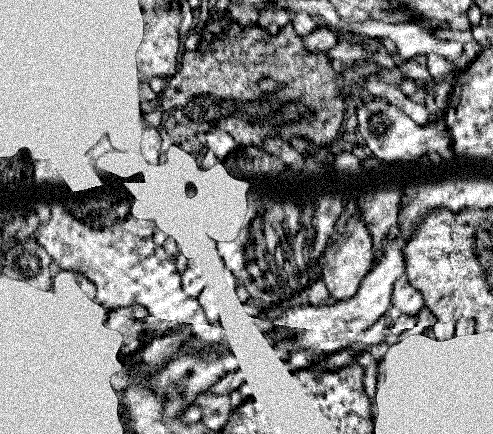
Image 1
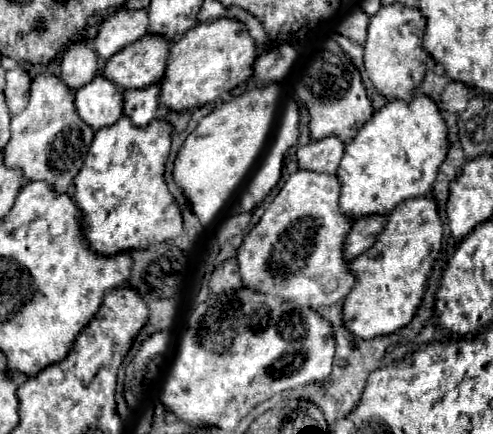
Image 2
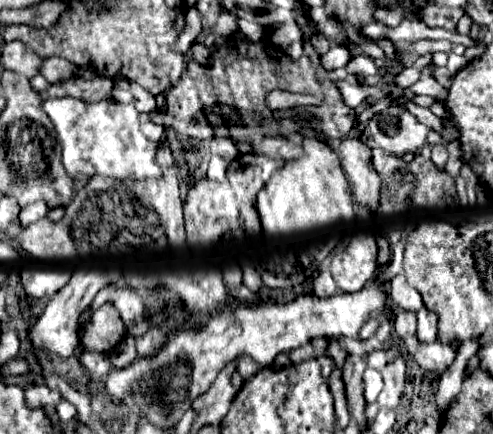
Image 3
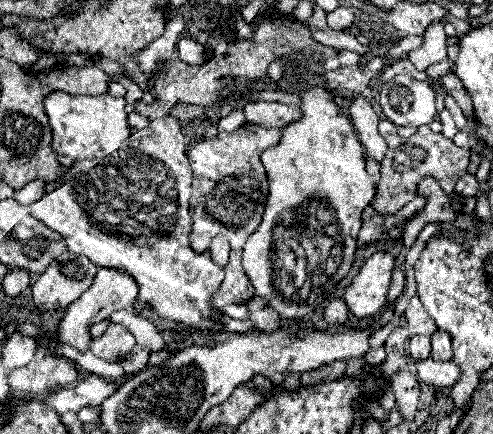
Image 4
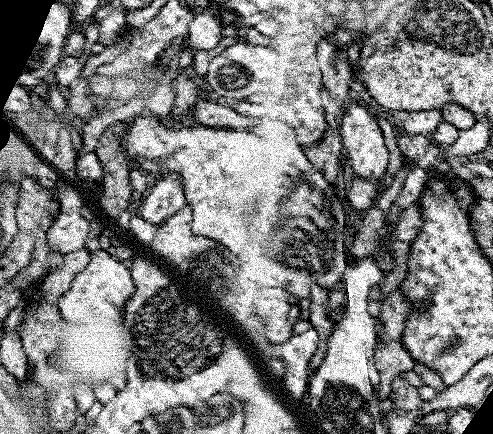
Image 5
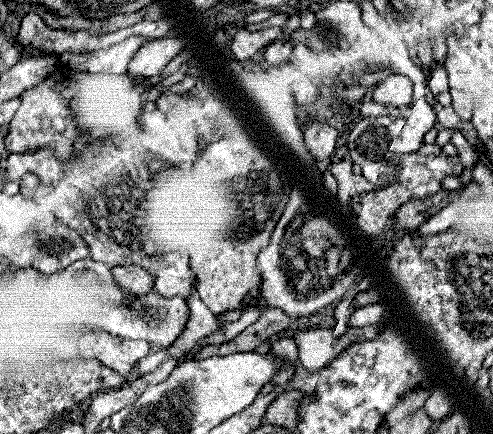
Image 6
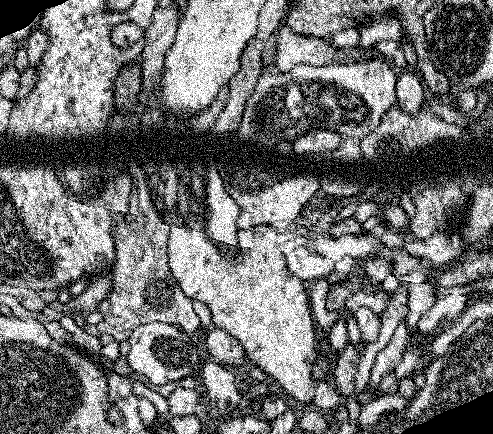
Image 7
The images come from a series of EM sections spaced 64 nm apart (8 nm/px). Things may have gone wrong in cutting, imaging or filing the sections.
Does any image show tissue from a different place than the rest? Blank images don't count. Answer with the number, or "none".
2

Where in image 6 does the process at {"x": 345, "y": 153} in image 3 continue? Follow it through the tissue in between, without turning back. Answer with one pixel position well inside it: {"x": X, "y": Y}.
{"x": 320, "y": 138}

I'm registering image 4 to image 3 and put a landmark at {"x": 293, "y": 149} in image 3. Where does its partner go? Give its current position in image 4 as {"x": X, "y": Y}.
{"x": 301, "y": 113}

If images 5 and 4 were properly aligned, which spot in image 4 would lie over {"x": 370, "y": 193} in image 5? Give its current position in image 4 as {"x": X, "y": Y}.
{"x": 337, "y": 316}

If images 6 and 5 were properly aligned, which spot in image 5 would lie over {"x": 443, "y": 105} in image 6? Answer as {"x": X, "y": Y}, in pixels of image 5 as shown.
{"x": 266, "y": 32}

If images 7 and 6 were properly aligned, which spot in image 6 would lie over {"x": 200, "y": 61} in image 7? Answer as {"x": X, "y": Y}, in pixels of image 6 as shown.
{"x": 212, "y": 389}

